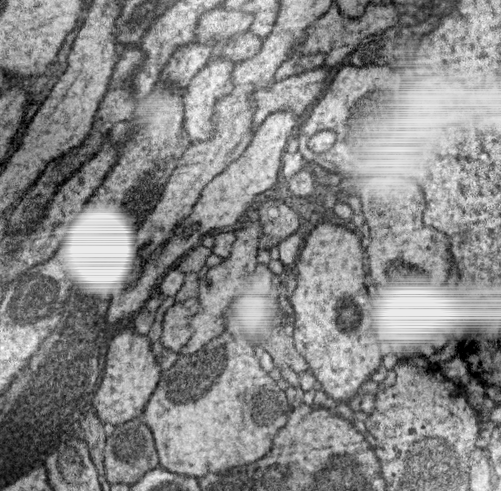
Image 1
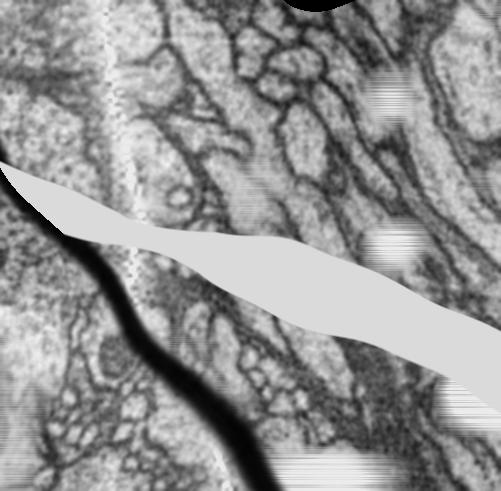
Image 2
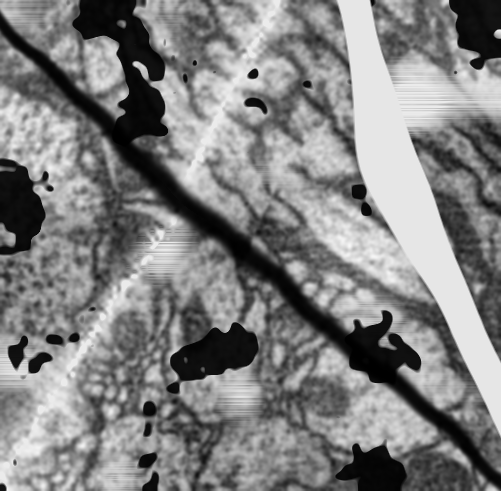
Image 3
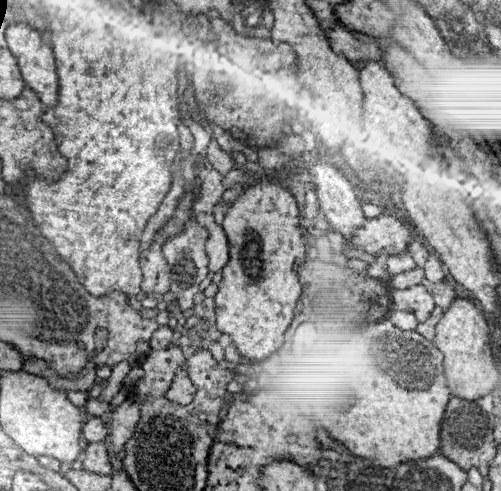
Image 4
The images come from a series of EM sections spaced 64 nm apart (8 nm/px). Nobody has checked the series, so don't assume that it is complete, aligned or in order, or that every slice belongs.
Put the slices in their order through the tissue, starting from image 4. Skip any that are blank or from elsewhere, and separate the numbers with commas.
4, 3, 2, 1

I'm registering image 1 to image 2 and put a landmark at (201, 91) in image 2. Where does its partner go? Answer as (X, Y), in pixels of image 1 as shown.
(302, 47)

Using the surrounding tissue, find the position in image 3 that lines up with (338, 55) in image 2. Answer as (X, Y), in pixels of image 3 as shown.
(307, 52)

